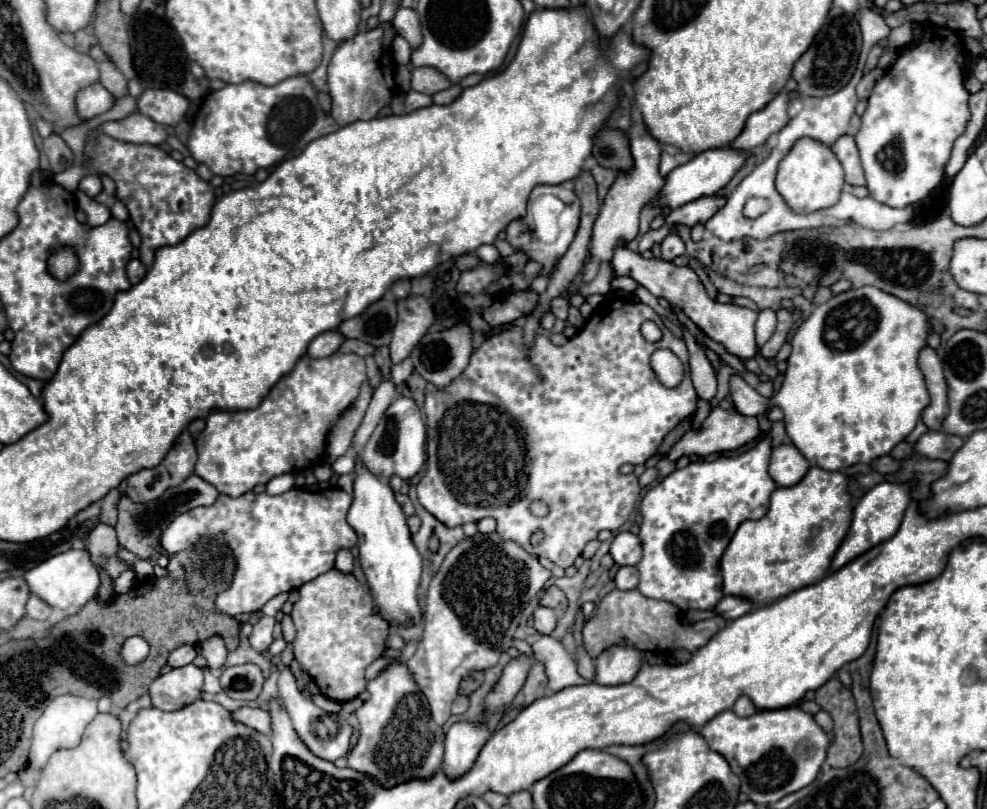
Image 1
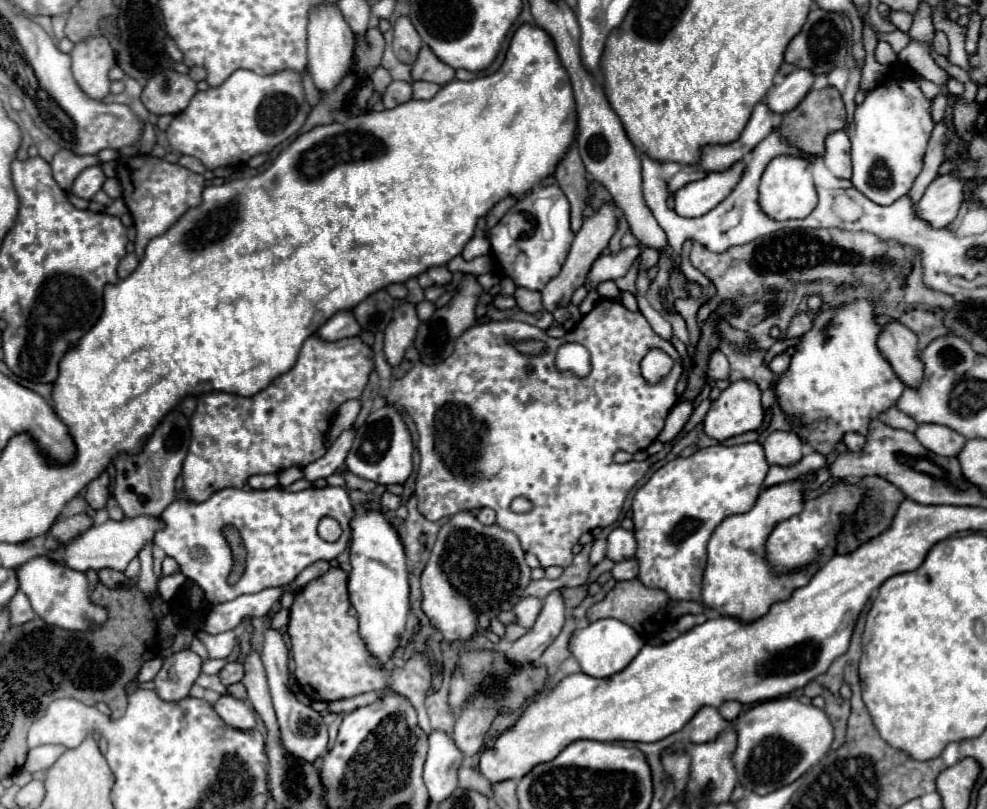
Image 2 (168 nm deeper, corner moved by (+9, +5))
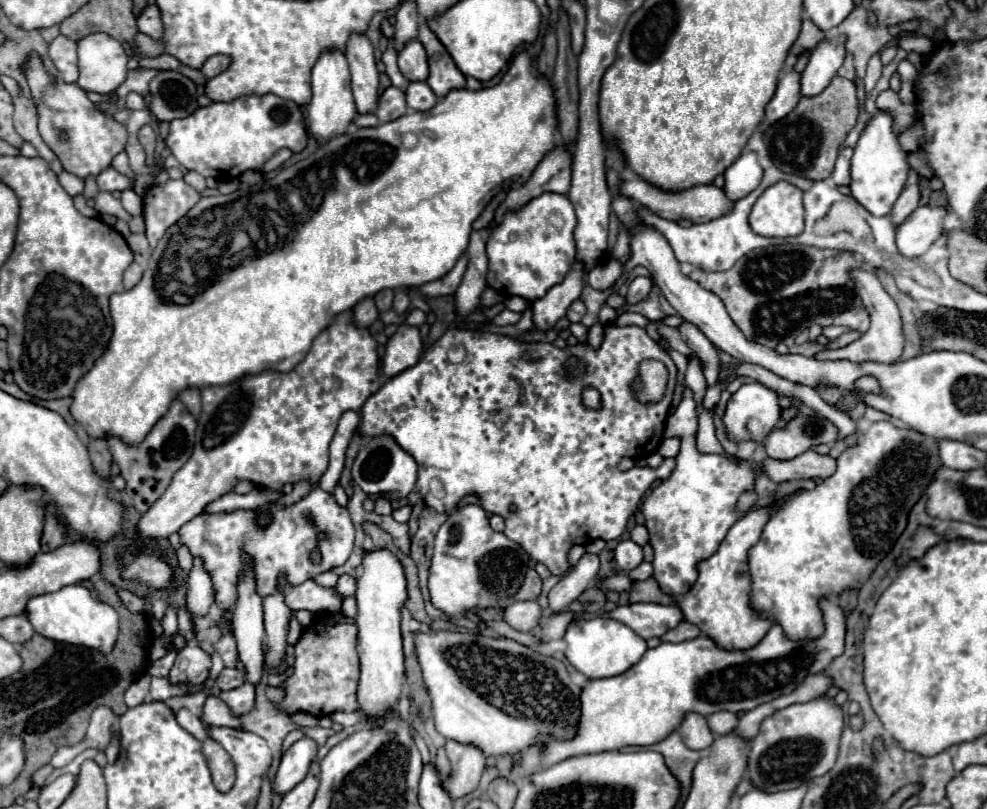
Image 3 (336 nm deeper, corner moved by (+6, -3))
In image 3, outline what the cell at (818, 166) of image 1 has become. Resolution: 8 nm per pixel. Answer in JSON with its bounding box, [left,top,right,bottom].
[750,180,804,236]

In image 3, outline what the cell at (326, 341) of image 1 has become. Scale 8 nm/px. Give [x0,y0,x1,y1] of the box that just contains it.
[354,298,380,328]

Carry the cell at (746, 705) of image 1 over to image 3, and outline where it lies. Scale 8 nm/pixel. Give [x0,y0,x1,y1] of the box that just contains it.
[708,712,738,736]

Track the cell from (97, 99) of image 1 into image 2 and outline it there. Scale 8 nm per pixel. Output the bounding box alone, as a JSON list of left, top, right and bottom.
[71,36,117,100]

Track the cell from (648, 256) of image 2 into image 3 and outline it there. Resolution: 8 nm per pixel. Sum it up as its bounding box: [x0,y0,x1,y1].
[626,276,652,304]

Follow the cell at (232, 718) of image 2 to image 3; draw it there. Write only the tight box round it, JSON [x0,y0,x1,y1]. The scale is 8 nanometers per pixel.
[204,696,242,728]

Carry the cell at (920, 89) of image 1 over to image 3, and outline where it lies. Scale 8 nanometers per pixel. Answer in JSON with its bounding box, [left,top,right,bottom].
[850,110,910,216]

